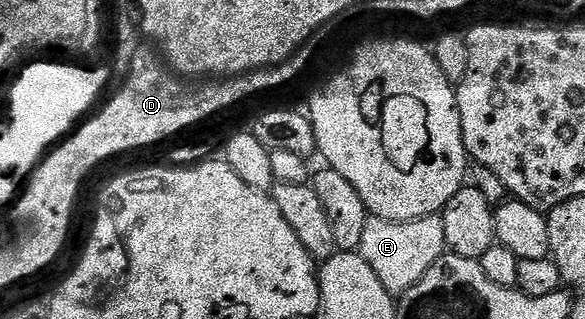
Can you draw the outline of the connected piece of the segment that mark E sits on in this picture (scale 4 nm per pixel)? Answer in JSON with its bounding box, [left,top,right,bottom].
[360,216,447,295]

